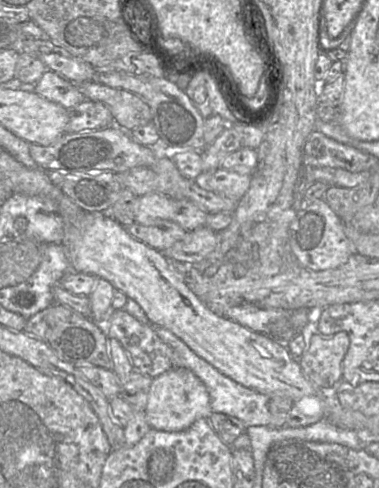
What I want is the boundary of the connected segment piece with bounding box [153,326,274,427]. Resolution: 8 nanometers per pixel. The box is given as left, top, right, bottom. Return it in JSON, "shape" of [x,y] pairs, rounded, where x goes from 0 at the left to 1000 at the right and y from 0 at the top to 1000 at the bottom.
{"shape":[[[404,668],[404,674],[427,699],[454,713],[456,754],[493,754],[504,758],[541,787],[554,811],[554,832],[562,844],[588,846],[602,852],[620,855],[636,861],[652,875],[723,875],[715,871],[718,850],[707,834],[707,822],[712,814],[646,793],[639,787],[612,779],[602,770],[586,766],[565,750],[525,732],[451,678],[422,668]]]}

